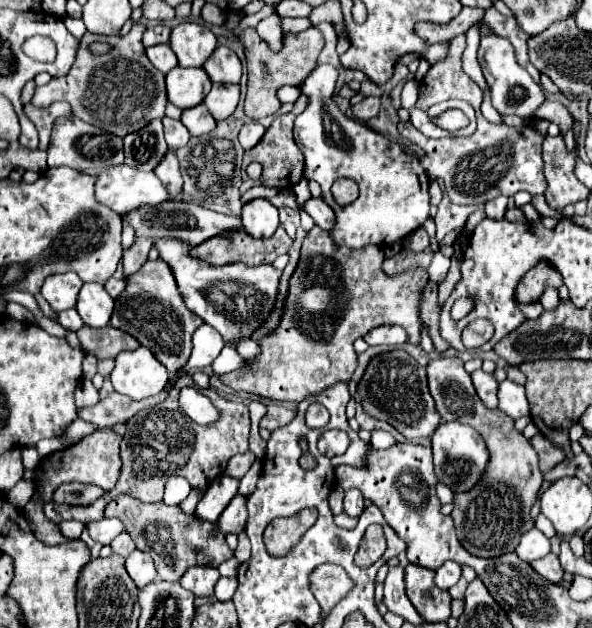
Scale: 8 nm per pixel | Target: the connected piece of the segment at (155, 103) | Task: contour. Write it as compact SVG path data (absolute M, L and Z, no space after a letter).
M135 23L127 35L99 37L99 41L107 41L113 45L111 53L99 55L99 57L87 49L91 39L83 37L71 71L63 77L53 77L43 87L37 87L31 103L35 107L45 109L47 105L55 101L67 101L75 117L119 137L125 137L129 133L143 129L153 119L163 119L165 105L167 105L165 75L159 73L149 63L145 55L145 47L141 43L143 31L145 31L145 25Z

